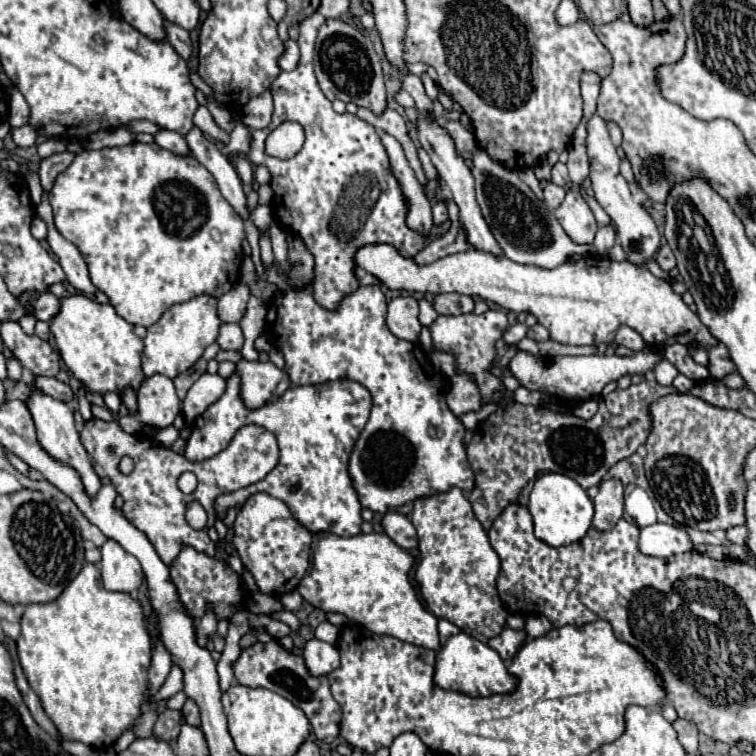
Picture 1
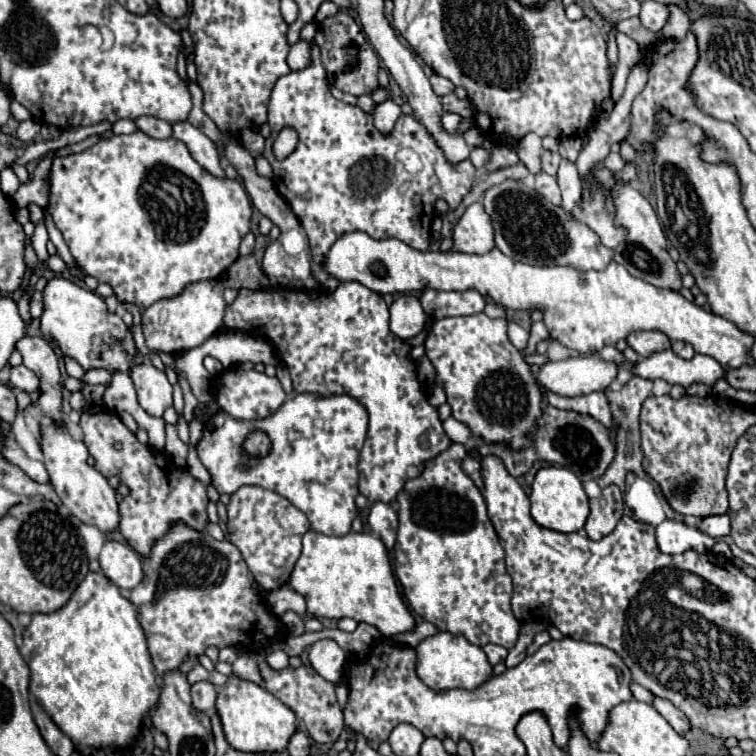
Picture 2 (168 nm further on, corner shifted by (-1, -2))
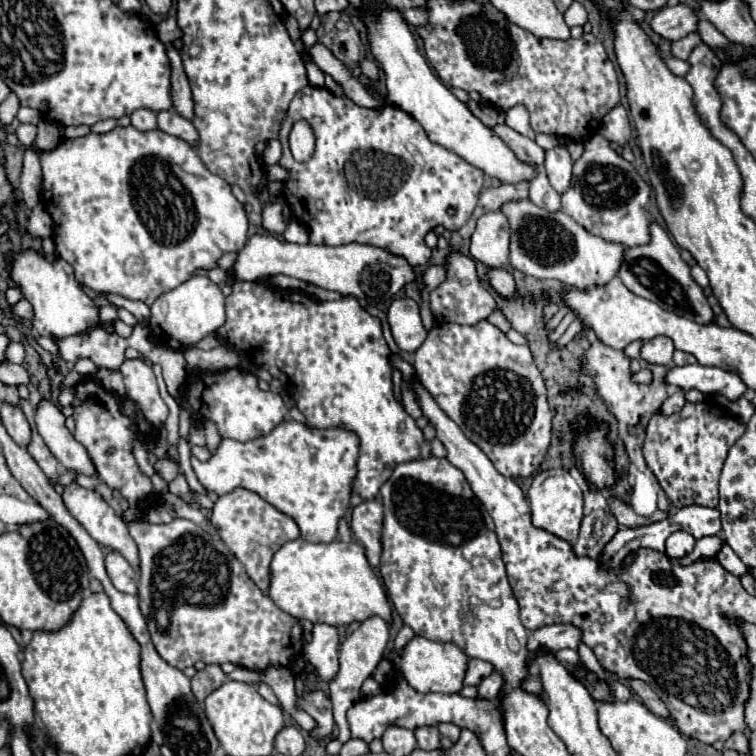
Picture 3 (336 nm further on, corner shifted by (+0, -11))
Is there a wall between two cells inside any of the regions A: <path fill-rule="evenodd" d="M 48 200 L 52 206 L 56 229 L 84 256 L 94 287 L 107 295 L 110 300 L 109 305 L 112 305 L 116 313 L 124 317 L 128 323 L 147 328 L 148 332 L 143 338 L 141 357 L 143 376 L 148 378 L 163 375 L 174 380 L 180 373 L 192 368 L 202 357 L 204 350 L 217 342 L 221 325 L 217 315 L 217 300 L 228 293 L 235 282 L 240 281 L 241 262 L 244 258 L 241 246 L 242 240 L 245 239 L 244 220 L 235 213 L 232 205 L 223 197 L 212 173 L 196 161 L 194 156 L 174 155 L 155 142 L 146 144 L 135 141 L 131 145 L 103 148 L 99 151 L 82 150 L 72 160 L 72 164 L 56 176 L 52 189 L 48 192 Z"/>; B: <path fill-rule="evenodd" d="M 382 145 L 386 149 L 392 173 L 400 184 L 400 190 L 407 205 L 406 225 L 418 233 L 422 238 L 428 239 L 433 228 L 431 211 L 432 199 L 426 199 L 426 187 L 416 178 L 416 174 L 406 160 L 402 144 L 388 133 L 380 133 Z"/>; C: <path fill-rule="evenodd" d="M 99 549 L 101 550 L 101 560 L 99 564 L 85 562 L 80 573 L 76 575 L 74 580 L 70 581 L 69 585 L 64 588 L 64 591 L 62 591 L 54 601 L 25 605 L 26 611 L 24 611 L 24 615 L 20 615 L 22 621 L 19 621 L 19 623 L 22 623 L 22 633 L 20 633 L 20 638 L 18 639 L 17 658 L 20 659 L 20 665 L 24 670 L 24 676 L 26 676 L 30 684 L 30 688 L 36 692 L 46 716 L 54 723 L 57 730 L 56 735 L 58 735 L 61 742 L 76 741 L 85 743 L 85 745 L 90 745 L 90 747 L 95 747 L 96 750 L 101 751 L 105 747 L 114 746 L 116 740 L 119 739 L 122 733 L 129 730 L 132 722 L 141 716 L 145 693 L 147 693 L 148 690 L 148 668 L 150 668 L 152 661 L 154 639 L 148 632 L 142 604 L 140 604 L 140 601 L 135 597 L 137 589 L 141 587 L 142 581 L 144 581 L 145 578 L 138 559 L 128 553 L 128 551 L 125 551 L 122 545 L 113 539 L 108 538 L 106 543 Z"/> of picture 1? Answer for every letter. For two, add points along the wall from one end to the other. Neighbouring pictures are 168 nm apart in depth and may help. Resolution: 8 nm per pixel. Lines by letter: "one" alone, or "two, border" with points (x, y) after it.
A: two, border (217, 299), (213, 296), (201, 294), (183, 302), (172, 304), (152, 324), (146, 327)
B: one
C: two, border (99, 564), (100, 580), (106, 589), (132, 593), (134, 595)

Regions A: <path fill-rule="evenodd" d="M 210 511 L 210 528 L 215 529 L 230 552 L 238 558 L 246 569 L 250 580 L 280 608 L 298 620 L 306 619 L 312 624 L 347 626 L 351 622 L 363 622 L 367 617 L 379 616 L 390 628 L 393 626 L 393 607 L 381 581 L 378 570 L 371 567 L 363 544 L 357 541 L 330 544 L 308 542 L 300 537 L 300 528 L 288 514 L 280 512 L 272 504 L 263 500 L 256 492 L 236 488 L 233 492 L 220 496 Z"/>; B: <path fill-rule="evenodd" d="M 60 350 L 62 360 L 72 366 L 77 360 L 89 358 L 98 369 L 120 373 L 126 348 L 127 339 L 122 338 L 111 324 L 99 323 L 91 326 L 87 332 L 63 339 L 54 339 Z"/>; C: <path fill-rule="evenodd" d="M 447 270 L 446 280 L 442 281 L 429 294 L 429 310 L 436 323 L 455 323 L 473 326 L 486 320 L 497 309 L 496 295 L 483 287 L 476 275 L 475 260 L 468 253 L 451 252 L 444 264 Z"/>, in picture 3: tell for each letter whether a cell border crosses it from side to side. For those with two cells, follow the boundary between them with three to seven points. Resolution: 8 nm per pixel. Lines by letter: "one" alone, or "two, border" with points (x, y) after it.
A: two, border (300, 537), (286, 541), (273, 554), (270, 561), (270, 583), (266, 593)
B: one
C: one

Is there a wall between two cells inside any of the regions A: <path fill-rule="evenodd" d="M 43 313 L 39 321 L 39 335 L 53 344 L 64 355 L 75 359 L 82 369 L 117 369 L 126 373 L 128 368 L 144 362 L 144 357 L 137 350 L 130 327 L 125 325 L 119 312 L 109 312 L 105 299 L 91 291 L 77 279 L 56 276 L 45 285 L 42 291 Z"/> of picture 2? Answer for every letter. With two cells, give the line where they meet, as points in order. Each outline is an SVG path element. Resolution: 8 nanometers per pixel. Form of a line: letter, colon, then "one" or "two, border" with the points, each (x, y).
A: one

